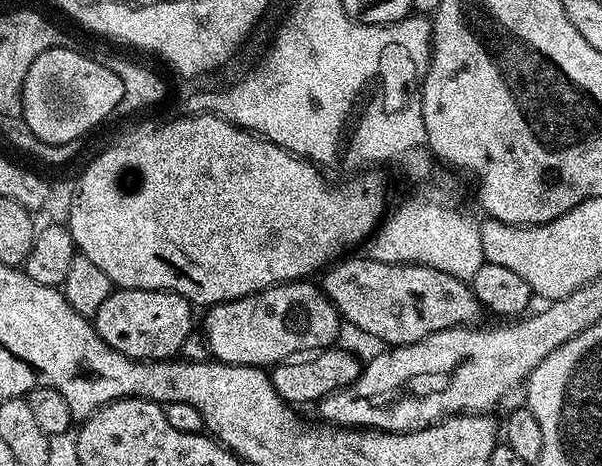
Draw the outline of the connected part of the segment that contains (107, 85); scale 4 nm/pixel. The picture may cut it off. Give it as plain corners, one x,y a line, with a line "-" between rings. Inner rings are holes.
60,45
45,49
29,65
29,73
23,82
23,110
21,116
28,123
29,128
42,142
49,142
54,146
65,146
67,143
78,144
79,138
86,131
94,129
98,123
103,123
124,102
124,90
120,77
99,63
98,58
90,59
71,47

